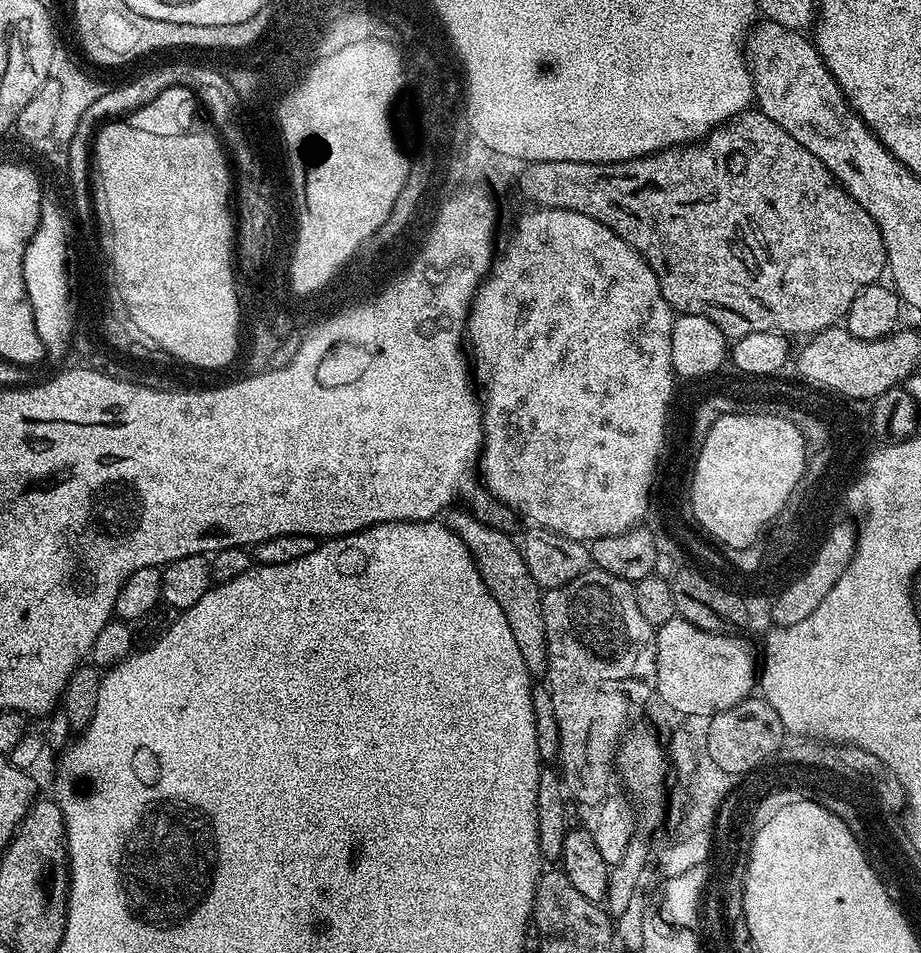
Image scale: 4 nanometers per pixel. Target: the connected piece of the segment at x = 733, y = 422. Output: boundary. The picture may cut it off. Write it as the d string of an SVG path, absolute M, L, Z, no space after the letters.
M726 413L722 415L709 432L704 437L704 441L700 446L700 452L696 456L695 467L692 470L691 482L691 500L693 506L693 514L696 518L697 525L702 529L705 528L714 539L719 540L723 547L730 544L740 544L747 536L752 536L752 531L759 529L766 520L769 519L770 514L777 512L778 507L782 504L782 499L786 496L786 489L791 487L794 474L799 474L800 465L804 463L804 446L803 438L798 430L798 426L792 425L786 417L776 417L770 413Z

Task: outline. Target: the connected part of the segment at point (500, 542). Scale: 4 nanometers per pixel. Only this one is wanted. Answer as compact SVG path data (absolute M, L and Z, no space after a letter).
M469 509L449 511L446 516L446 523L452 532L459 535L463 540L463 544L470 549L472 557L475 559L476 569L479 571L479 576L483 580L488 592L493 594L498 606L502 609L502 614L506 615L506 622L510 625L510 630L513 631L514 642L518 645L518 650L521 651L522 660L526 662L526 668L534 678L541 677L547 666L547 640L546 630L544 626L542 595L541 587L536 583L528 566L522 556L522 551L519 545L504 532L503 529L483 521Z

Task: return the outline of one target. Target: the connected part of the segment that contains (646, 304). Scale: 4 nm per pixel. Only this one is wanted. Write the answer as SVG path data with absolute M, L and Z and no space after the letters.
M536 208L528 210L512 228L504 253L492 265L483 284L472 299L466 325L466 344L474 365L474 376L482 389L482 423L484 447L480 450L478 465L482 483L489 493L505 509L517 508L529 521L529 525L557 532L568 539L591 542L604 538L606 532L616 532L635 520L644 505L649 477L648 458L632 458L632 400L674 400L671 364L671 328L674 319L672 307L662 298L658 278L654 270L610 226L586 218L565 208Z

